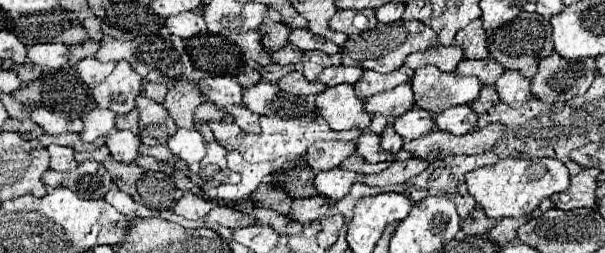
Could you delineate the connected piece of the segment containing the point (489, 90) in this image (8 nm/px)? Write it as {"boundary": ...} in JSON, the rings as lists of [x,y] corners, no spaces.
{"boundary":[[[482,85],[482,91],[480,91],[480,97],[476,101],[470,103],[470,107],[482,115],[486,113],[490,107],[494,107],[498,103],[498,91],[492,87],[492,85]]]}

